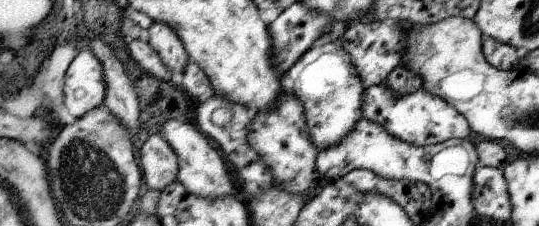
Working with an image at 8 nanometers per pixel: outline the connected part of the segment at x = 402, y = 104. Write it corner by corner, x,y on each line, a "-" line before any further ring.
385,80
381,84
365,90
365,94
361,98
361,114
363,114
363,118
383,126
389,136
395,136
395,138
399,138
407,144
419,146
419,148
443,144
447,140
465,140
471,132
467,118
463,118
463,114
457,112
453,106
449,106
443,98
431,96
423,88
419,88
417,92
413,92
409,96
399,98
387,88

